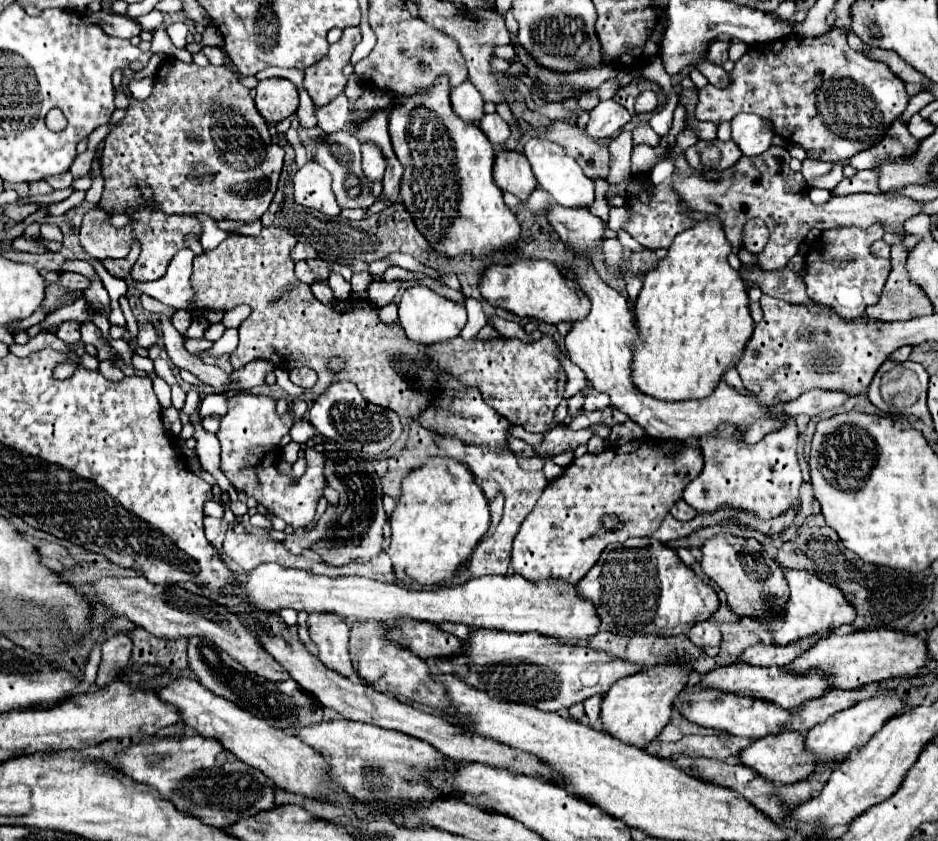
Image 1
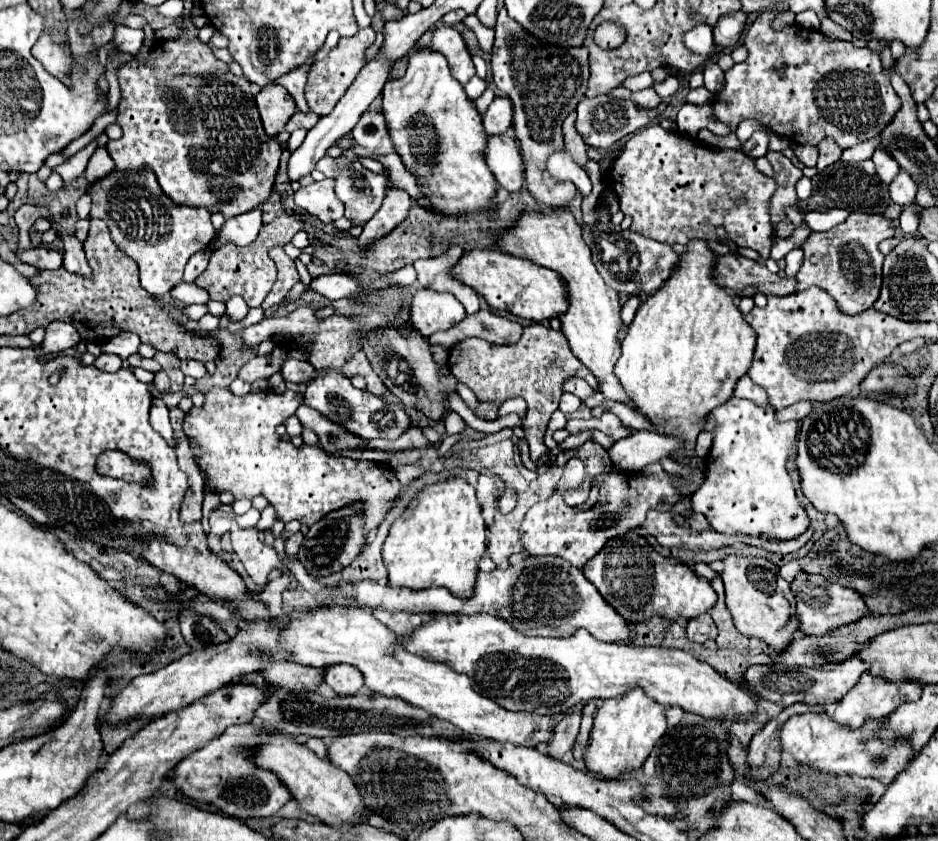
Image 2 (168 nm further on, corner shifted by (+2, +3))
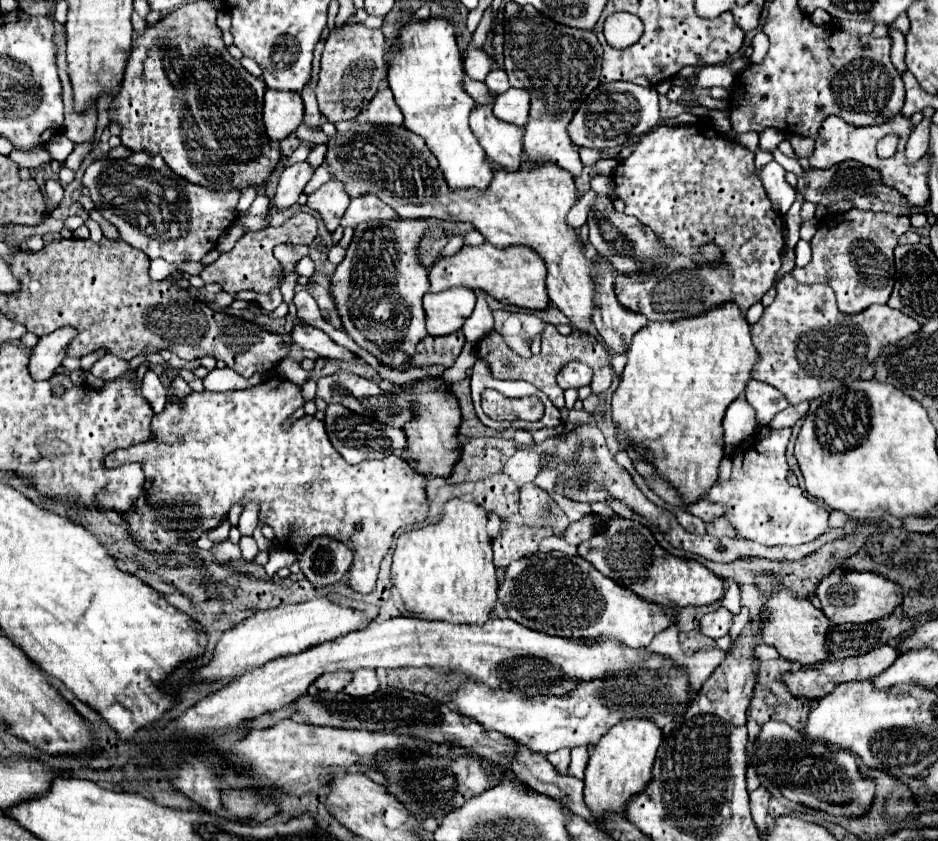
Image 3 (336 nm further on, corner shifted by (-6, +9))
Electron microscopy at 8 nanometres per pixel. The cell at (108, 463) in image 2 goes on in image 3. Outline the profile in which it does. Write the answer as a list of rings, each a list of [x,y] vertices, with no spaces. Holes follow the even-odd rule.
[[[270,376],[246,390],[192,392],[180,400],[180,404],[168,400],[166,408],[152,418],[152,440],[136,444],[134,448],[116,450],[104,460],[106,468],[136,462],[146,474],[144,500],[138,500],[128,514],[122,514],[122,520],[132,534],[132,542],[146,552],[156,554],[170,554],[174,544],[190,548],[200,536],[214,530],[234,504],[242,504],[244,508],[248,502],[256,502],[260,518],[274,528],[276,546],[292,550],[298,544],[308,544],[316,536],[336,538],[354,552],[346,584],[360,594],[374,592],[380,562],[384,560],[396,530],[424,522],[428,516],[428,480],[396,454],[384,460],[366,460],[356,466],[348,464],[330,444],[324,422],[316,416],[305,415],[286,430],[284,422],[302,406],[304,398],[300,386],[282,376]]]

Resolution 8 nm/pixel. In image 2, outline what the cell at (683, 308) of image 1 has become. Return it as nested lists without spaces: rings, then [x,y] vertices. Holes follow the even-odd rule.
[[[692,238],[686,244],[686,252],[680,254],[670,278],[638,308],[626,338],[622,340],[622,354],[614,368],[614,374],[636,404],[636,410],[656,424],[662,434],[680,436],[684,440],[684,450],[674,454],[674,458],[682,462],[688,462],[686,458],[694,454],[696,436],[704,430],[704,418],[708,412],[732,398],[736,380],[744,376],[752,364],[756,344],[756,332],[744,320],[744,314],[736,306],[734,298],[714,280],[716,258],[718,254],[712,252],[708,242],[702,238]]]

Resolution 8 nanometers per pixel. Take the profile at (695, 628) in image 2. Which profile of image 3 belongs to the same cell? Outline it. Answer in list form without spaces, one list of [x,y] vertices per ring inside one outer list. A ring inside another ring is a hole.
[[[718,608],[716,612],[702,616],[702,620],[700,620],[700,632],[714,640],[726,636],[730,626],[732,626],[732,614],[726,608]]]

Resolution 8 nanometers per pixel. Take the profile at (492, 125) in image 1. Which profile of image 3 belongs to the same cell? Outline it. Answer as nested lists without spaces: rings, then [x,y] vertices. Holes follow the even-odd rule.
[[[510,88],[508,92],[500,94],[494,104],[494,116],[504,122],[512,122],[516,126],[526,126],[528,110],[530,110],[530,94],[516,88]]]

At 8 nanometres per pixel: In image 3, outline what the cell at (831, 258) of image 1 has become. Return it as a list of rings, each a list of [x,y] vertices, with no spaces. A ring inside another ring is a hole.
[[[858,208],[830,214],[810,240],[812,262],[804,268],[794,268],[792,276],[802,284],[830,284],[836,292],[838,308],[844,314],[858,314],[872,304],[886,304],[894,288],[894,248],[898,246],[898,238],[908,230],[908,216],[864,212]]]

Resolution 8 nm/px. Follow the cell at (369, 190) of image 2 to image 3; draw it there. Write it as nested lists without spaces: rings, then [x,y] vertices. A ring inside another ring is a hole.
[[[360,196],[350,202],[346,214],[342,216],[342,226],[356,228],[360,222],[366,220],[390,220],[390,218],[396,220],[398,214],[377,196]]]

